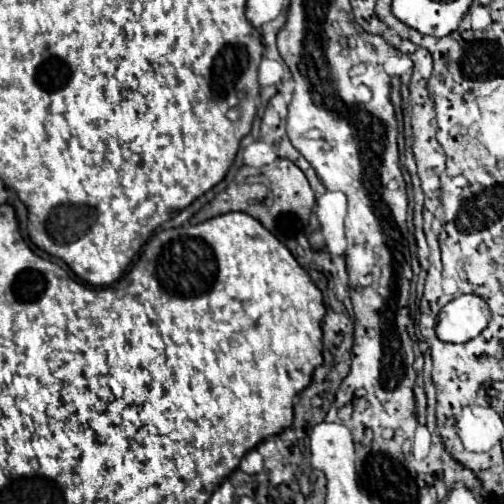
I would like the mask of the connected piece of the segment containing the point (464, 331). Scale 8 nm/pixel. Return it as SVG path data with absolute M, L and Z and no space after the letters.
M463 294L443 306L437 318L437 338L443 342L469 342L487 328L491 310L481 296Z

